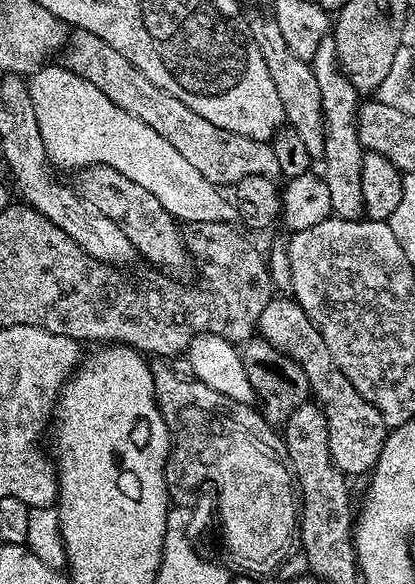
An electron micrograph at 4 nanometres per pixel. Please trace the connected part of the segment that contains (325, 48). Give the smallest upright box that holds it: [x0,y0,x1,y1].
[310,35,364,219]

